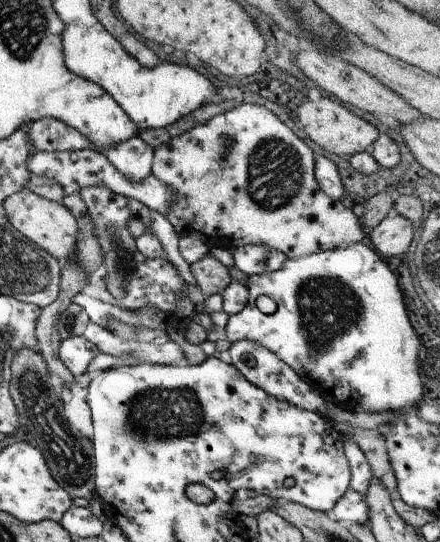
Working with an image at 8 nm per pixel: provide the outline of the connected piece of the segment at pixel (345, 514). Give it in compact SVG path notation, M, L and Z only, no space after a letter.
M346 490L328 512L331 520L343 524L368 524L368 508L364 497L354 490Z

